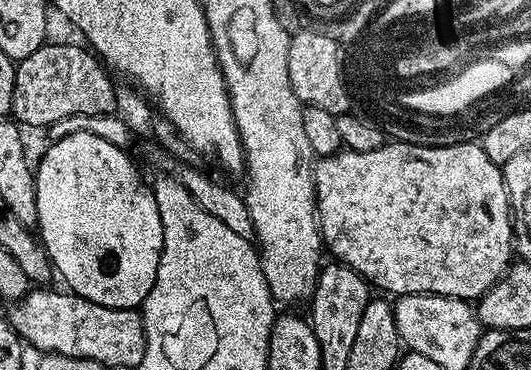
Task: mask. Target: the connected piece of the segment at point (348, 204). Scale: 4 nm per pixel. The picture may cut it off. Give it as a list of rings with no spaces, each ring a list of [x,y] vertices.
[[[405,139],[391,140],[376,151],[352,151],[346,149],[333,153],[330,157],[317,158],[312,169],[314,199],[318,203],[318,227],[322,231],[322,244],[335,262],[352,267],[375,290],[383,294],[435,293],[441,297],[459,297],[461,301],[473,302],[492,287],[503,273],[510,268],[515,256],[514,222],[510,216],[510,196],[506,194],[506,184],[502,170],[478,143],[460,143],[456,147],[420,147]]]

